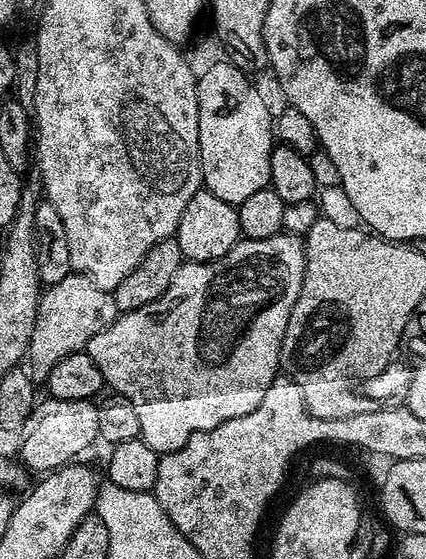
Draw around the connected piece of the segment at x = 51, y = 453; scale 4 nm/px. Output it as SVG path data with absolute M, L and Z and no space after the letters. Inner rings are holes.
M46 397L45 402L38 401L29 418L25 421L21 438L20 461L24 463L30 471L41 470L40 472L50 472L66 463L72 463L80 459L80 454L99 438L99 412L98 403L93 400L59 400L58 398Z

